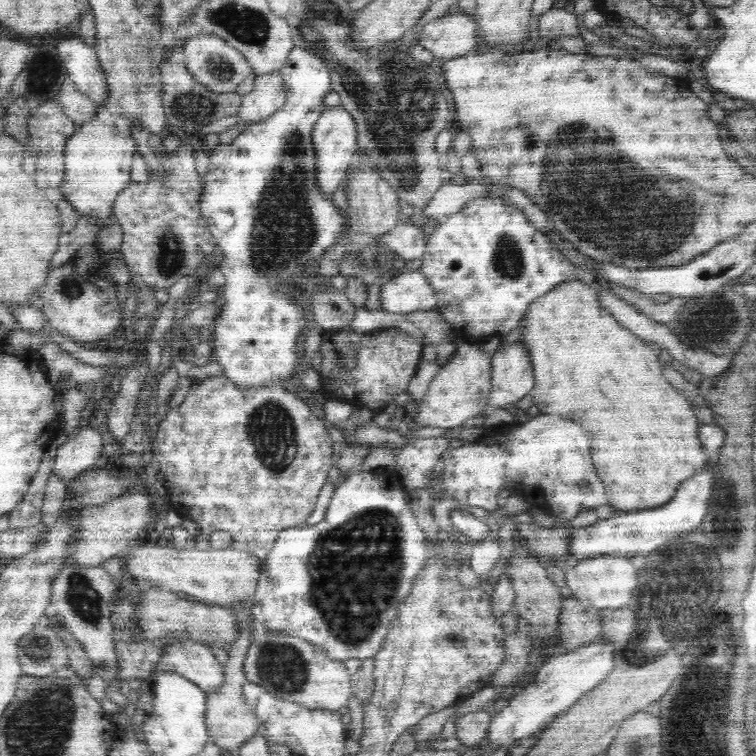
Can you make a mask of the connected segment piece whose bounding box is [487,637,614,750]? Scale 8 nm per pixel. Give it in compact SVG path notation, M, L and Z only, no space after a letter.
M599 637L572 652L552 654L535 675L534 682L523 688L521 693L508 701L508 706L496 709L491 714L491 723L487 732L490 750L498 746L506 749L522 738L546 728L556 714L567 711L583 694L594 688L610 674L614 666L614 647Z

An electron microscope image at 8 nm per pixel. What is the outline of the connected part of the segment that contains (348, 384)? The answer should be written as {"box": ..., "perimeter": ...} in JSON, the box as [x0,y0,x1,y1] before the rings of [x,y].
{"box":[321,326,423,411],"perimeter":[[[351,326],[328,330],[322,334],[321,378],[324,394],[329,398],[350,401],[354,407],[378,411],[396,394],[406,391],[421,362],[423,345],[419,339],[398,327],[373,333],[356,333]]]}

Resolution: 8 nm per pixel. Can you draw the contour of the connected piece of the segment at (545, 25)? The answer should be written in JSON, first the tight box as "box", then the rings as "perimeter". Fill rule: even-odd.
{"box":[537,7,581,40],"perimeter":[[[553,7],[546,14],[540,16],[537,21],[540,25],[538,28],[540,36],[548,36],[550,40],[563,37],[568,39],[581,34],[573,11]]]}

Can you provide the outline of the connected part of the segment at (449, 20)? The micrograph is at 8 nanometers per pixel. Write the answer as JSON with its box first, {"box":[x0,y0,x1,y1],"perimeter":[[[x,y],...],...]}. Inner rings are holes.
{"box":[419,9,477,60],"perimeter":[[[459,9],[432,18],[421,31],[419,44],[440,60],[470,53],[477,46],[477,23]]]}

